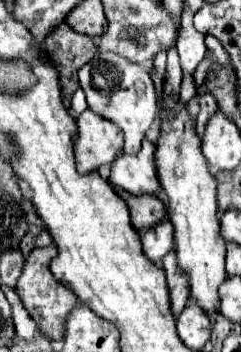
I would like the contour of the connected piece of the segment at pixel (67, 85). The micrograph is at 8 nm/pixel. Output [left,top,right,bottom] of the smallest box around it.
[45,23,95,95]

